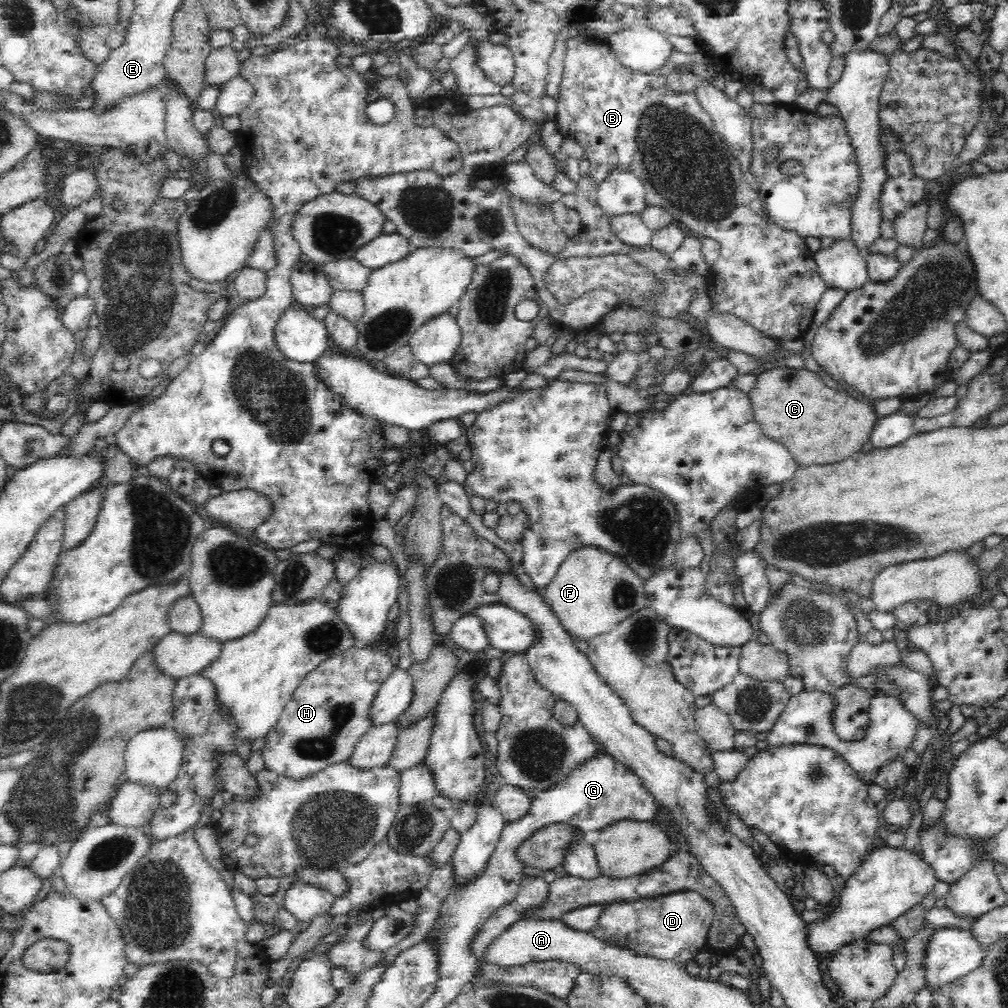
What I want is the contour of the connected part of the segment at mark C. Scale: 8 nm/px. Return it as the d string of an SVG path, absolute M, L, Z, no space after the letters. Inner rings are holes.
M784 367L762 372L749 392L749 401L761 431L786 446L798 468L850 458L868 442L879 420L869 403L826 386L818 374L807 369Z

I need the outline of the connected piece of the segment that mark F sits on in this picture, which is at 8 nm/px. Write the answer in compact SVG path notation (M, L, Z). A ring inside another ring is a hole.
M597 544L581 546L569 552L541 594L570 636L582 640L610 632L627 616L647 606L640 576L622 555L600 548Z

